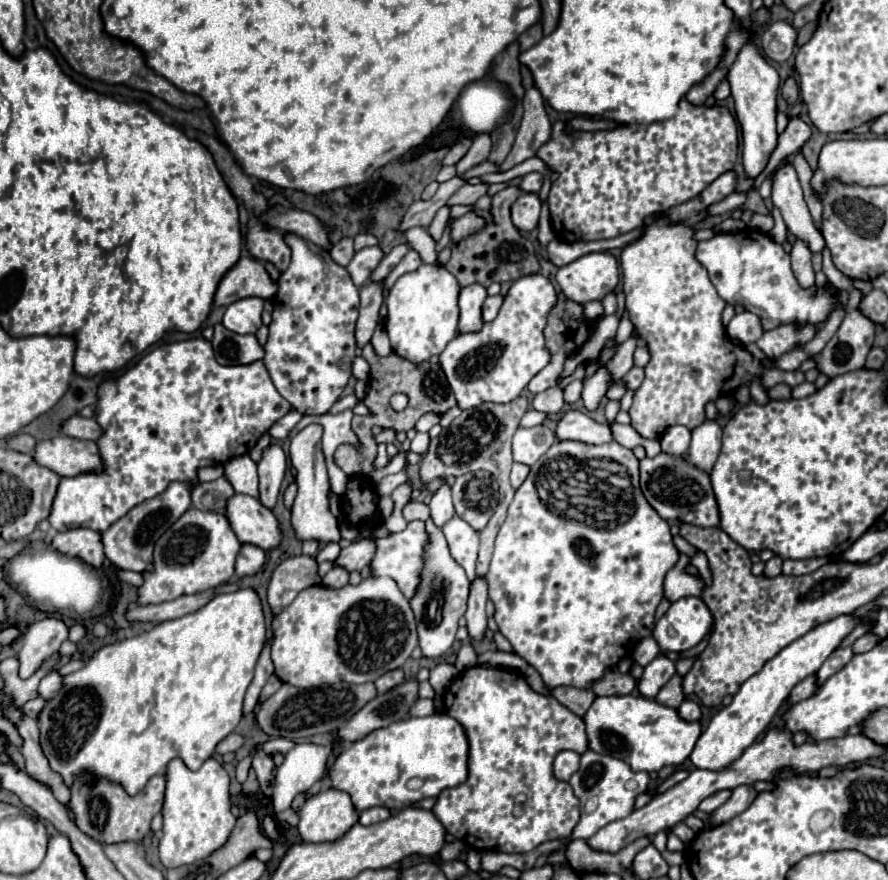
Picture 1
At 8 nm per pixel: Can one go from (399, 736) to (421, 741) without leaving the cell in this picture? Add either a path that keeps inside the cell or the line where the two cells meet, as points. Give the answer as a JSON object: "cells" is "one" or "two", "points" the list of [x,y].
{"cells":"one","points":[[409,741]]}

